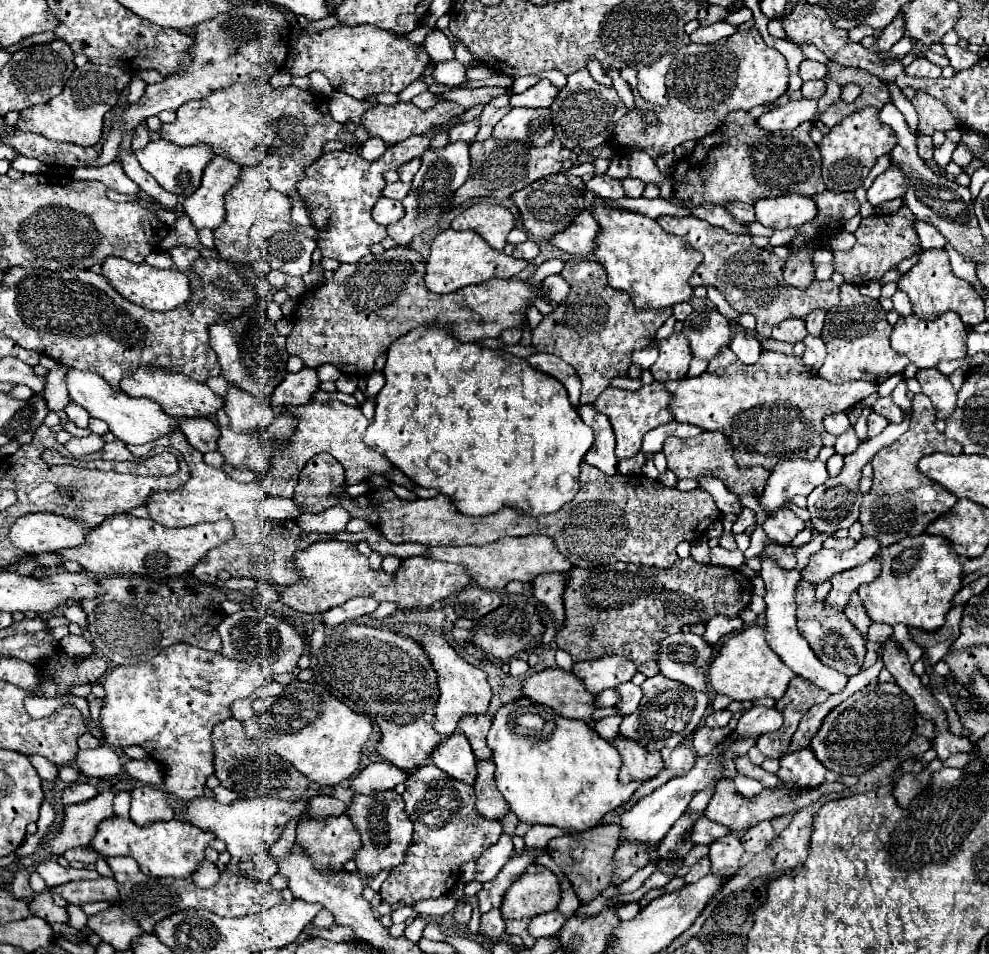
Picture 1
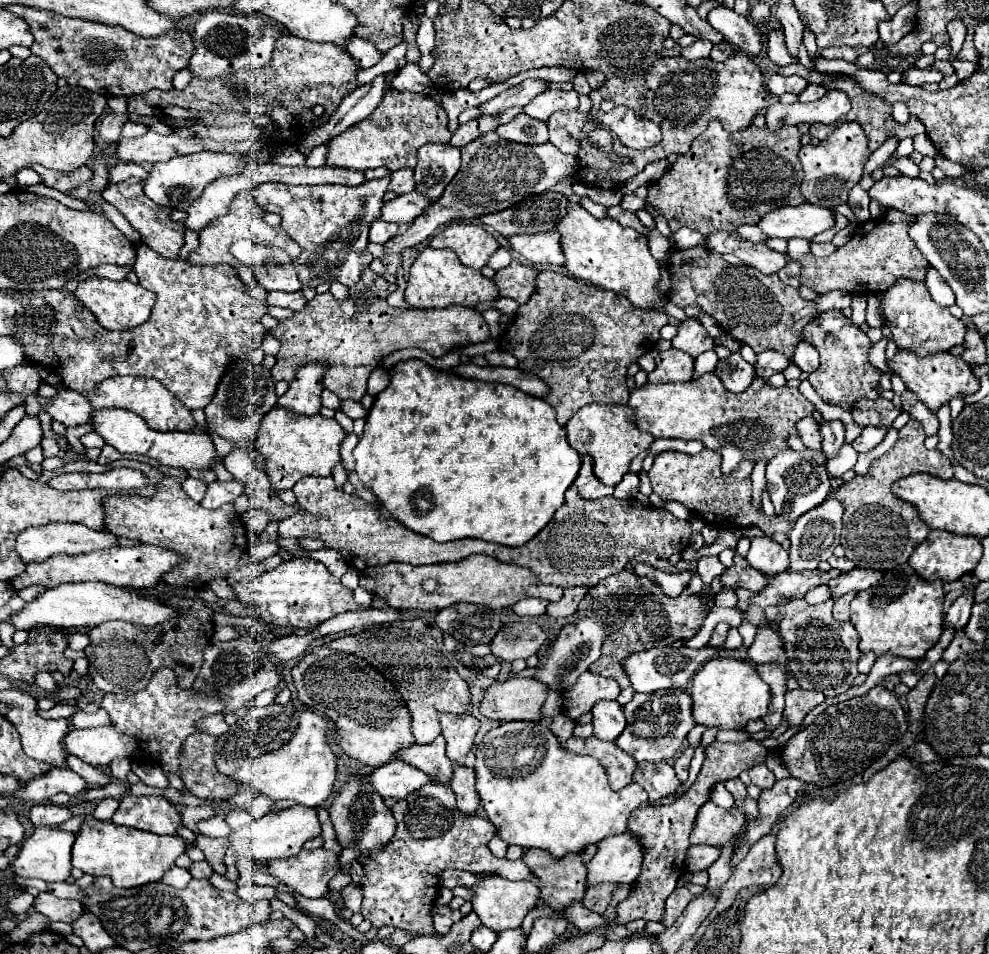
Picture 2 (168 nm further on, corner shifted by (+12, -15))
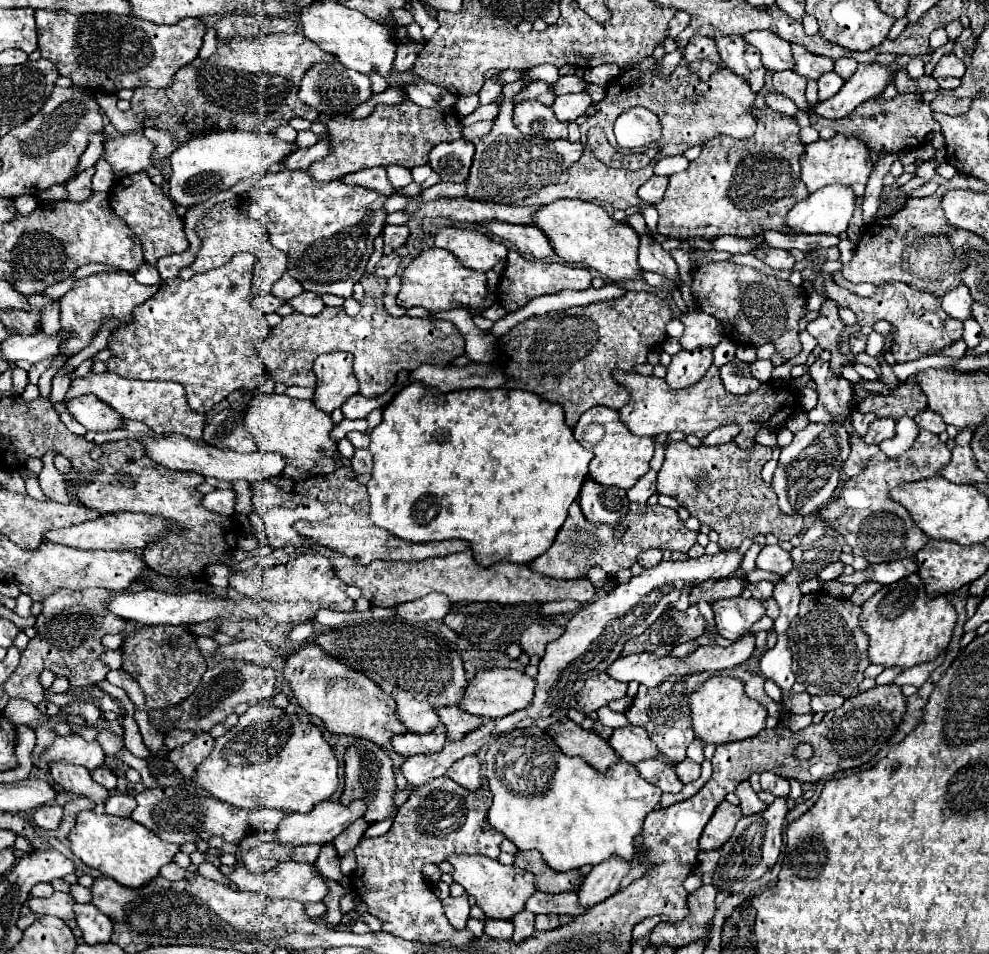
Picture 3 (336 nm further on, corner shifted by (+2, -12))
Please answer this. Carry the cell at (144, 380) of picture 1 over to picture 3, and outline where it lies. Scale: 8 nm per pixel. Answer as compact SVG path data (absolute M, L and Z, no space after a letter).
M90 372L84 378L78 378L70 384L70 392L66 394L66 400L72 400L74 396L80 396L80 394L98 396L102 402L106 402L110 408L114 408L122 418L132 418L132 420L144 422L156 434L178 432L188 438L200 438L204 424L206 424L206 416L188 406L184 388L178 382L160 382L160 380L144 382L144 380L122 378L112 372L102 372L102 374Z

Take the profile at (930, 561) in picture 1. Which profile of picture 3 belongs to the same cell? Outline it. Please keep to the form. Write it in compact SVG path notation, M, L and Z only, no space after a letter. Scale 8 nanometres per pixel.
M910 574L894 584L882 586L870 600L866 600L860 614L860 628L866 630L870 638L868 658L872 664L882 664L886 668L912 668L916 664L936 660L938 654L948 648L954 624L956 610L950 596L938 594L936 598L928 598L918 574Z

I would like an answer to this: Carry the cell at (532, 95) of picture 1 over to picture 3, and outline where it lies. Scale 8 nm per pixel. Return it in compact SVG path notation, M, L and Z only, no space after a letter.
M588 92L562 94L562 96L556 96L552 110L558 120L568 122L568 120L576 120L578 116L582 116L590 104L592 104L592 100L590 100Z

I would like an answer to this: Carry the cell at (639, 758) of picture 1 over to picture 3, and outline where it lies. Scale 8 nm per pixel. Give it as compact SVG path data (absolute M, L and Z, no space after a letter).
M572 720L564 724L552 724L546 732L558 742L566 756L580 756L598 772L608 772L620 760L620 756L604 738L600 738L594 730L580 728Z

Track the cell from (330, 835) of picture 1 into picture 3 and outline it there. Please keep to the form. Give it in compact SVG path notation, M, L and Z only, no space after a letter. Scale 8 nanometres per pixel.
M282 860L276 868L264 874L268 898L292 898L296 902L322 902L328 894L328 884L310 862Z

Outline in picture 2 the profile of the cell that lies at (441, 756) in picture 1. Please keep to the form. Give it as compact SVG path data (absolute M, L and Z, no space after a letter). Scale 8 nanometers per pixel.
M438 735L428 745L414 743L412 747L400 751L400 755L396 755L396 757L418 767L418 769L422 769L424 773L432 775L436 783L448 783L452 779L452 763L446 757L442 735Z

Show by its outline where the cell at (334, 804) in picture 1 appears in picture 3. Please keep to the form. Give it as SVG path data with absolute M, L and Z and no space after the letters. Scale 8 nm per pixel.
M324 844L320 850L318 860L314 862L314 866L330 880L342 880L342 872L340 872L340 858L336 854L334 844Z

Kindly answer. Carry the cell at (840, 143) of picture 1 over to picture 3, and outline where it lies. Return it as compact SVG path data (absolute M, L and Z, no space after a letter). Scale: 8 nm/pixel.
M836 134L832 140L816 140L808 144L804 148L800 168L802 168L802 180L808 192L816 192L818 188L824 188L828 184L846 184L846 186L852 186L856 182L866 184L872 168L870 148L858 136Z

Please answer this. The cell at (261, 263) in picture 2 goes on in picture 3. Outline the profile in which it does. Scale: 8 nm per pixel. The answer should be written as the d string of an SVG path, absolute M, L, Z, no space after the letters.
M284 274L284 276L282 276L280 280L276 280L274 286L272 286L272 294L274 294L276 298L282 298L282 300L290 300L290 298L302 294L302 292L304 292L302 284L300 284L298 280L294 280L290 274Z

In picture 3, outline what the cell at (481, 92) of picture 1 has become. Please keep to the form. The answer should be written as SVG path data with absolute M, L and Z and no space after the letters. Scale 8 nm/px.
M560 76L554 84L550 84L550 90L554 92L554 96L560 96L560 94L568 94L568 92L582 92L586 88L586 82L578 76Z

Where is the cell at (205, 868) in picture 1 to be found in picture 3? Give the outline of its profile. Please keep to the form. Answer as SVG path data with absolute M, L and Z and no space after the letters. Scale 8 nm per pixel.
M170 862L170 864L162 866L160 876L164 876L166 880L184 880L186 878L186 870L180 868L176 862Z

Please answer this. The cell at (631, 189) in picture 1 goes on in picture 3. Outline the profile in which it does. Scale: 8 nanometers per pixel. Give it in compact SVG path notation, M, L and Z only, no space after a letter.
M652 176L648 182L644 182L638 188L638 198L646 204L658 204L664 196L664 190L668 186L668 178L666 176Z

